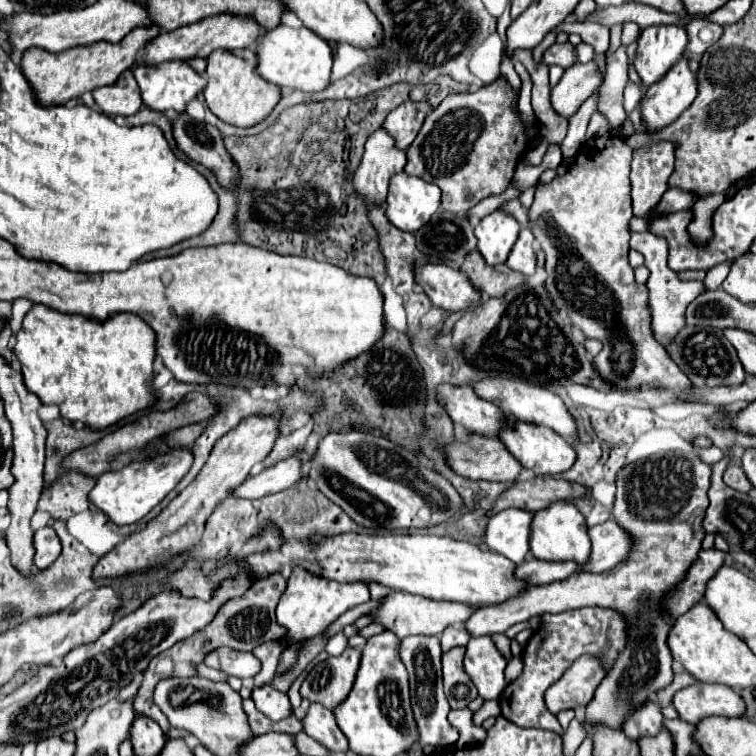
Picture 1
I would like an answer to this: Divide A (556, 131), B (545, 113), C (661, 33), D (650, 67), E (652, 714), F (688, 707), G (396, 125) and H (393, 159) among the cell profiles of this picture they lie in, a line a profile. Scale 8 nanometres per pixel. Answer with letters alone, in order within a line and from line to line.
A B
C D
E
F
G
H

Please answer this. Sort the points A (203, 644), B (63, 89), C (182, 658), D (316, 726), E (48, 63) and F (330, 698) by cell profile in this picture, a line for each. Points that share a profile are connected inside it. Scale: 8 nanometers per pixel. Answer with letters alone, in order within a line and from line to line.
A C
B E
D
F

